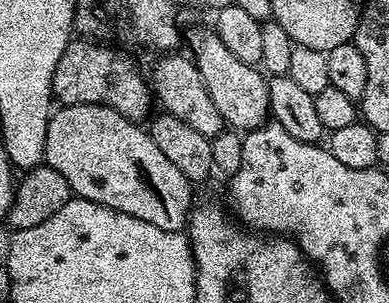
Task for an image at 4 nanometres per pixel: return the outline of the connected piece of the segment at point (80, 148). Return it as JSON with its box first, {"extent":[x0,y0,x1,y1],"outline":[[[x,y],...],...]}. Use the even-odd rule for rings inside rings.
{"extent":[44,104,193,233],"outline":[[[61,104],[53,112],[46,127],[44,159],[47,168],[58,171],[58,175],[66,179],[75,196],[102,203],[114,211],[122,211],[138,219],[146,219],[146,223],[154,223],[154,227],[162,227],[162,231],[179,233],[192,216],[193,182],[188,181],[186,175],[182,175],[182,171],[178,171],[178,167],[174,167],[174,163],[170,163],[170,159],[162,155],[162,151],[158,151],[158,146],[143,124],[126,119],[121,113],[105,105]]]}

